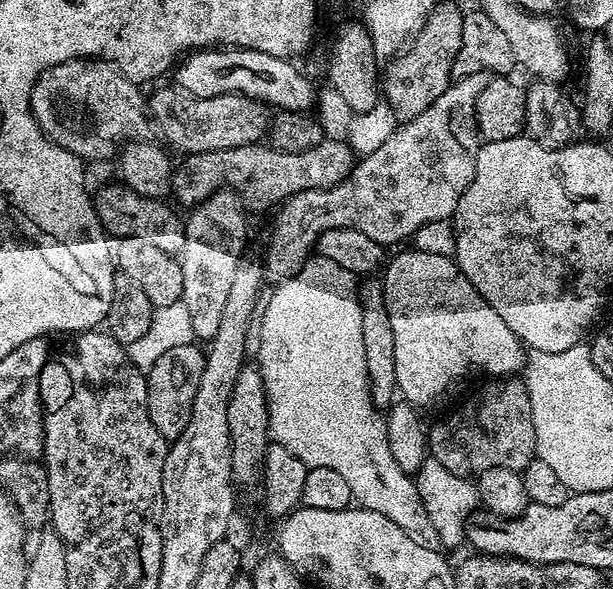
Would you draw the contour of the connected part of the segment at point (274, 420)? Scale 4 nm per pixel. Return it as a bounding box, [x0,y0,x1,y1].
[257,259,481,549]

